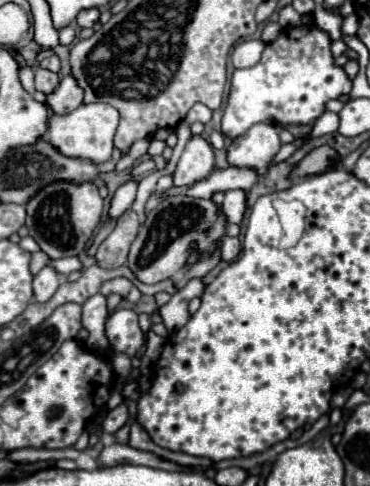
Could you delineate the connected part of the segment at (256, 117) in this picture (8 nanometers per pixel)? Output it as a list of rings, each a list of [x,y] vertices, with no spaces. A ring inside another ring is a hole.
[[[315,25],[293,27],[273,43],[265,45],[263,57],[255,67],[237,69],[231,79],[231,95],[221,121],[221,131],[235,139],[255,123],[291,123],[311,125],[329,99],[351,91],[351,81],[341,67],[333,65],[329,37]]]

